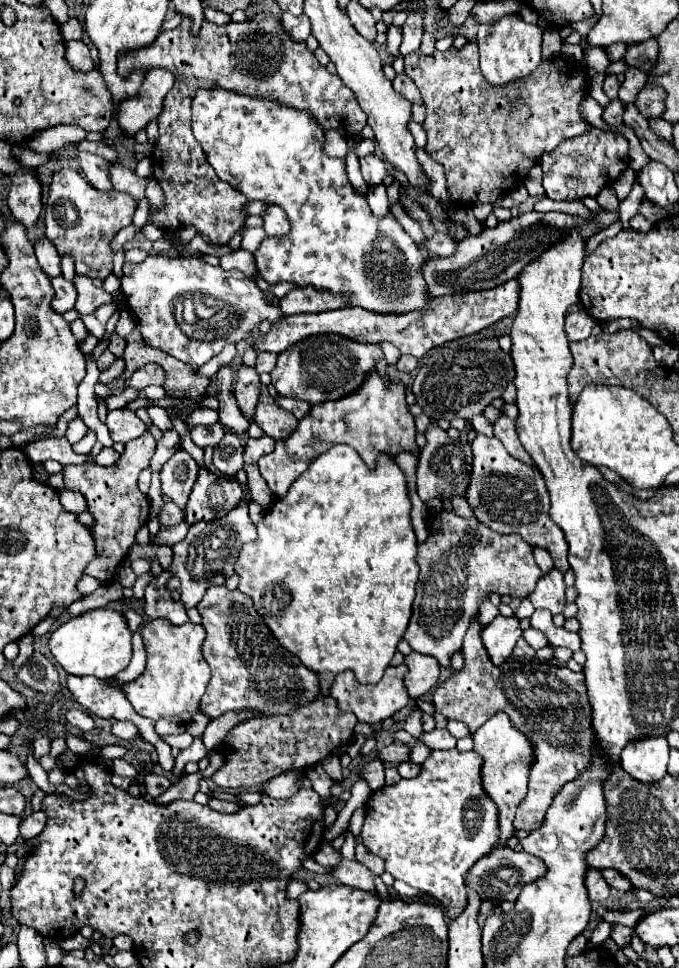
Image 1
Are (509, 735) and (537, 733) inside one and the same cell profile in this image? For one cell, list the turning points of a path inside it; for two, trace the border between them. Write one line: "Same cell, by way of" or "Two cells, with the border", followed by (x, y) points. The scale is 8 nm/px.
Two cells, with the border (472, 733), (475, 733), (493, 714), (500, 711), (507, 714), (515, 728), (518, 728), (527, 736), (534, 748), (535, 763), (530, 771), (528, 789)

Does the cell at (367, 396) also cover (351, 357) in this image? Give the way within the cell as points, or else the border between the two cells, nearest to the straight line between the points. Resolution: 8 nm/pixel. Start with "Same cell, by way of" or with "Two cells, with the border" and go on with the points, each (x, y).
Two cells, with the border (312, 405), (340, 400), (350, 396), (352, 393), (358, 392), (362, 388), (368, 373), (372, 371), (376, 371), (385, 382), (391, 381)

